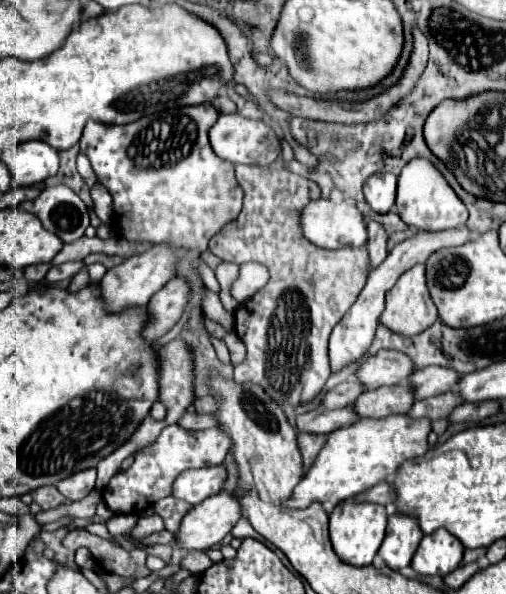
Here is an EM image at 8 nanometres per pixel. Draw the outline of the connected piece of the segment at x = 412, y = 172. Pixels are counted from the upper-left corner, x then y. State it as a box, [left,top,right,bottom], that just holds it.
[397,158,467,232]

